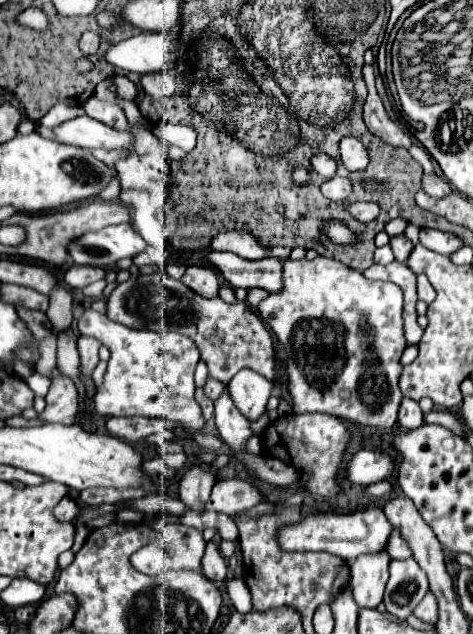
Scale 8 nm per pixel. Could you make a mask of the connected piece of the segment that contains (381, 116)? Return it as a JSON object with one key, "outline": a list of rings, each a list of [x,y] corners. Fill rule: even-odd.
{"outline":[[[363,65],[363,77],[365,77],[367,89],[369,89],[369,95],[367,95],[367,101],[365,101],[365,107],[363,107],[363,119],[365,119],[365,123],[369,127],[369,131],[373,135],[381,137],[389,145],[407,149],[411,145],[411,139],[387,115],[387,111],[385,111],[385,107],[381,103],[381,97],[377,95],[377,89],[375,89],[375,75],[373,75],[371,65]]]}

